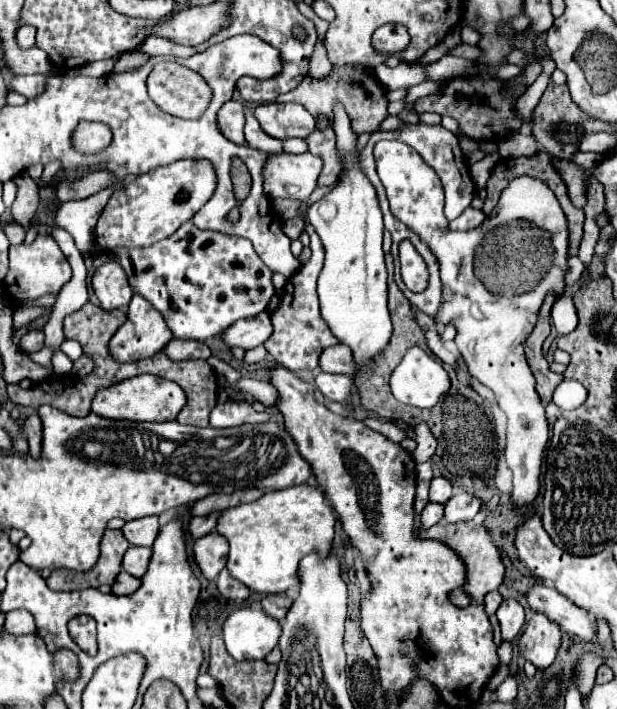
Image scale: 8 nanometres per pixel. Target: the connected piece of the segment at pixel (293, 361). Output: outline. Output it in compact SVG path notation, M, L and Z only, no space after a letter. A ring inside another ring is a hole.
M304 220L306 232L310 234L310 248L312 248L312 256L310 260L286 282L286 286L280 292L282 298L282 306L280 310L276 310L272 314L272 326L274 326L274 334L266 340L266 348L270 352L270 356L286 366L288 370L316 370L318 368L318 358L324 352L324 348L328 346L336 346L340 344L340 340L330 332L328 324L322 320L320 308L318 308L318 294L316 294L316 280L320 276L322 264L324 264L324 248L322 248L322 240L316 234L316 230L310 226L308 220Z

